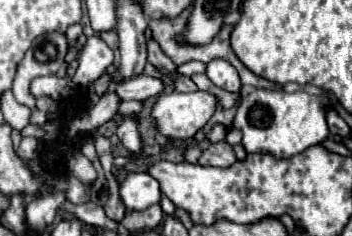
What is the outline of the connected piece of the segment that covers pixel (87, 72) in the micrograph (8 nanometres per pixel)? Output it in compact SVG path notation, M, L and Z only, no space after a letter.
M99 35L87 37L87 43L83 45L83 51L79 57L79 67L77 67L73 81L77 85L85 87L91 81L95 81L99 75L103 75L103 71L111 63L113 63L113 51L109 49L109 45Z

